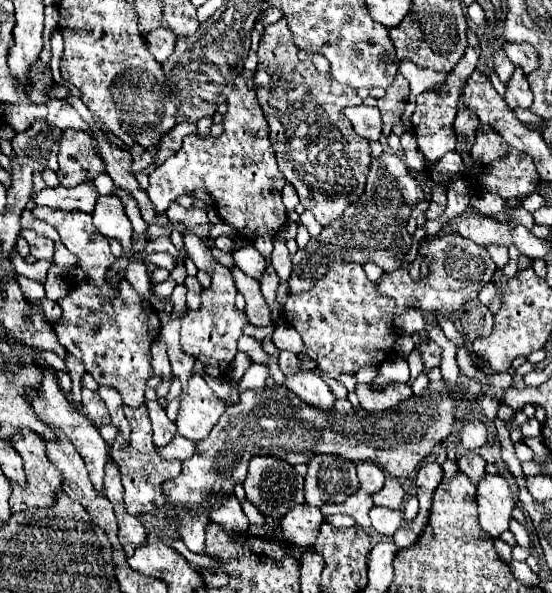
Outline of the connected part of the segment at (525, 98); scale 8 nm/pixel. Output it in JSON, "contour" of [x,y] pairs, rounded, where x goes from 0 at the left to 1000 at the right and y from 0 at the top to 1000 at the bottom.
{"contour":[[[942,115],[931,118],[928,132],[920,135],[917,142],[917,162],[913,169],[920,172],[920,179],[928,185],[938,185],[938,182],[960,182],[964,179],[964,152],[949,132],[949,121]]]}

